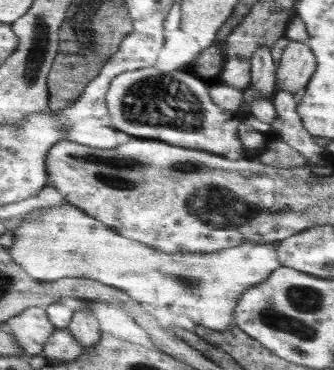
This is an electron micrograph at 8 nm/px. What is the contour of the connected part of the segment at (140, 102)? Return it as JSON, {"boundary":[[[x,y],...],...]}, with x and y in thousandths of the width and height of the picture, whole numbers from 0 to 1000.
{"boundary":[[[464,178],[344,205],[311,265],[332,341],[410,373],[464,373],[518,395],[662,416],[692,432],[751,430],[775,438],[775,422],[793,408],[805,376],[829,370],[793,362],[793,381],[769,408],[734,403],[713,370],[719,327],[701,314],[707,297],[647,284],[626,259],[629,222],[602,222],[596,211],[587,200],[536,189],[482,197]]]}

